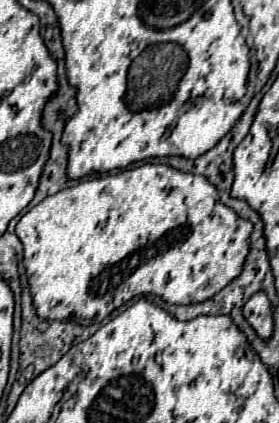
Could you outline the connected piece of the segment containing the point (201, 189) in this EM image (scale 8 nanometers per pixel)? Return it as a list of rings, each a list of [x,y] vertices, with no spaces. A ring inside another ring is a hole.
[[[144,164],[144,166],[138,166],[138,170],[132,168],[132,170],[114,174],[114,176],[84,180],[72,188],[64,188],[52,196],[46,196],[38,206],[28,210],[16,224],[16,234],[26,248],[24,266],[26,266],[30,292],[32,292],[34,308],[36,308],[38,316],[46,318],[46,320],[70,320],[70,322],[78,322],[82,326],[102,322],[114,308],[126,304],[128,300],[132,300],[138,294],[158,294],[160,298],[164,298],[170,304],[196,304],[196,302],[212,298],[222,286],[226,286],[226,282],[230,282],[230,278],[238,276],[238,270],[242,270],[242,262],[248,254],[250,232],[252,232],[252,224],[248,220],[240,218],[234,210],[230,210],[228,206],[224,206],[220,202],[220,196],[218,196],[218,190],[214,184],[210,184],[204,176],[186,174],[186,172],[180,172],[166,164]]]

